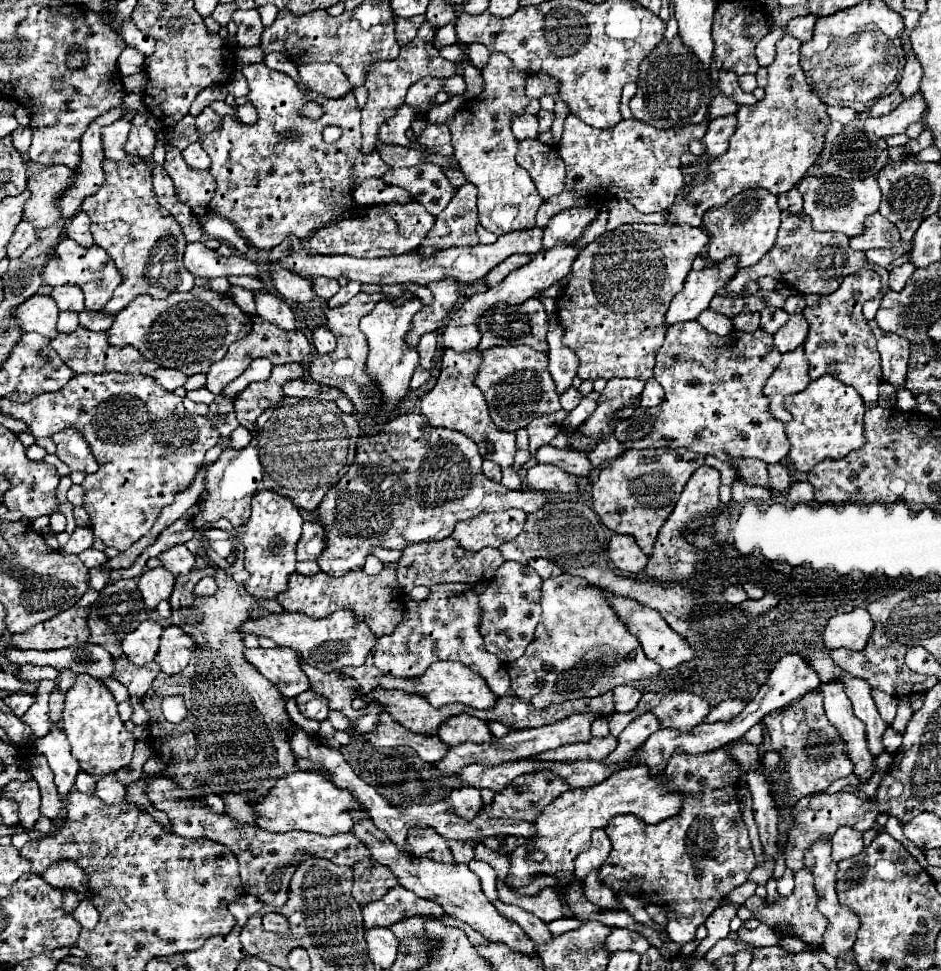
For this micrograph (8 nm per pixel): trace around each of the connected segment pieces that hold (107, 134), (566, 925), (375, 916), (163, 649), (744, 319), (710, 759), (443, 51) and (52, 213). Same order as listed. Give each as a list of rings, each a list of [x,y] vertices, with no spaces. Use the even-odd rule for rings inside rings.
[[[121,117],[121,119],[117,119],[111,125],[107,125],[101,131],[103,151],[105,151],[107,159],[111,159],[111,161],[123,161],[127,157],[127,153],[125,153],[125,139],[129,135],[129,129],[131,129],[131,121],[125,119],[125,117]]]
[[[569,917],[569,919],[557,919],[553,923],[549,923],[549,931],[557,937],[557,935],[563,935],[571,929],[577,929],[581,925],[581,921],[577,917]]]
[[[395,885],[381,901],[373,901],[363,907],[365,931],[373,927],[391,927],[399,919],[413,915],[433,915],[441,919],[445,911],[441,911],[441,907],[437,907],[431,899],[417,899],[413,891],[401,885]]]
[[[169,625],[163,629],[161,645],[159,645],[155,661],[159,663],[163,673],[173,675],[187,667],[193,649],[195,649],[193,639],[185,635],[181,629],[177,629],[175,625]]]
[[[739,313],[733,317],[737,331],[755,331],[759,329],[759,313]]]
[[[675,751],[667,769],[659,777],[663,787],[681,793],[683,805],[679,815],[669,817],[655,825],[645,825],[635,815],[617,815],[605,827],[611,839],[611,853],[599,869],[599,879],[615,893],[627,893],[631,897],[643,899],[643,903],[657,903],[667,913],[667,933],[679,945],[693,943],[695,931],[705,923],[715,907],[725,899],[733,887],[739,887],[751,869],[755,867],[755,857],[751,851],[751,841],[747,835],[747,825],[741,817],[741,803],[737,799],[737,769],[733,759],[723,751],[709,751],[701,755],[689,755]]]
[[[459,43],[447,45],[447,47],[439,47],[437,51],[439,51],[439,55],[443,59],[449,59],[453,63],[463,63],[465,61],[465,51],[463,51],[463,45],[459,45]]]
[[[53,165],[31,175],[27,187],[31,189],[31,199],[25,205],[23,219],[35,227],[49,227],[63,221],[57,199],[73,185],[73,169]]]

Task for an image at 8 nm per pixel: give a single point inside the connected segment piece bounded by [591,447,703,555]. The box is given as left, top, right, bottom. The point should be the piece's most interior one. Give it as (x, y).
(635, 493)

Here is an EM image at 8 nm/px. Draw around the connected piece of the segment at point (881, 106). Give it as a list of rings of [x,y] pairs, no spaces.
[[[893,91],[891,95],[885,95],[885,97],[881,97],[869,111],[867,111],[867,117],[881,117],[881,115],[887,115],[887,113],[891,113],[899,103],[903,101],[903,97],[901,97],[901,93],[899,91]]]

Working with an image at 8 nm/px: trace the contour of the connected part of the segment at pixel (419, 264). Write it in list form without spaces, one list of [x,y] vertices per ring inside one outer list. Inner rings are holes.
[[[533,227],[529,231],[513,231],[509,235],[501,235],[491,245],[473,245],[473,247],[449,247],[441,249],[435,255],[421,255],[417,251],[405,253],[405,255],[393,255],[393,257],[377,257],[377,259],[355,259],[349,255],[311,255],[307,253],[305,245],[297,237],[287,237],[281,245],[273,247],[269,251],[269,263],[283,265],[285,269],[293,271],[295,275],[303,275],[307,279],[311,277],[329,277],[329,279],[341,279],[347,277],[349,281],[359,283],[379,283],[379,285],[395,285],[395,283],[417,283],[417,285],[429,285],[433,281],[441,279],[457,279],[457,283],[475,283],[483,279],[495,265],[505,261],[513,253],[525,253],[535,257],[541,247],[543,229]]]

